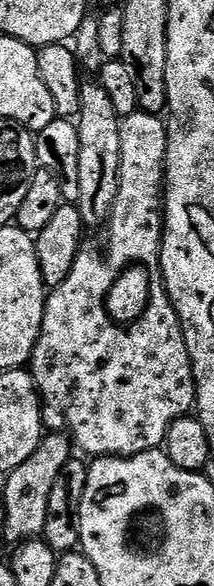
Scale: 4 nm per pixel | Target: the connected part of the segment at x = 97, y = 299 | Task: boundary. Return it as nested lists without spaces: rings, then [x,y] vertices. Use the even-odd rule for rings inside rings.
[[[137,109],[132,115],[123,118],[120,125],[120,140],[122,141],[122,149],[120,150],[120,168],[118,169],[118,197],[114,201],[112,215],[108,218],[106,224],[108,252],[105,255],[99,255],[96,251],[85,250],[77,255],[76,264],[70,269],[66,281],[62,281],[58,287],[51,288],[50,294],[44,301],[42,329],[36,342],[36,348],[32,350],[30,360],[32,380],[35,381],[36,389],[40,392],[45,428],[49,432],[60,433],[65,430],[64,426],[67,423],[72,427],[80,427],[80,443],[78,439],[78,447],[79,450],[81,447],[88,454],[88,457],[127,457],[129,455],[141,455],[143,451],[154,451],[163,448],[172,423],[176,419],[191,416],[196,406],[196,378],[192,376],[192,358],[184,340],[184,326],[181,325],[178,313],[174,309],[166,290],[161,287],[155,293],[155,302],[152,303],[147,318],[135,330],[117,331],[116,327],[109,326],[106,311],[103,311],[104,293],[106,293],[106,289],[110,289],[112,282],[118,281],[118,277],[122,277],[126,271],[140,271],[142,259],[160,259],[160,245],[164,242],[164,192],[166,190],[164,171],[168,167],[167,122],[160,115],[152,115],[148,111]]]

